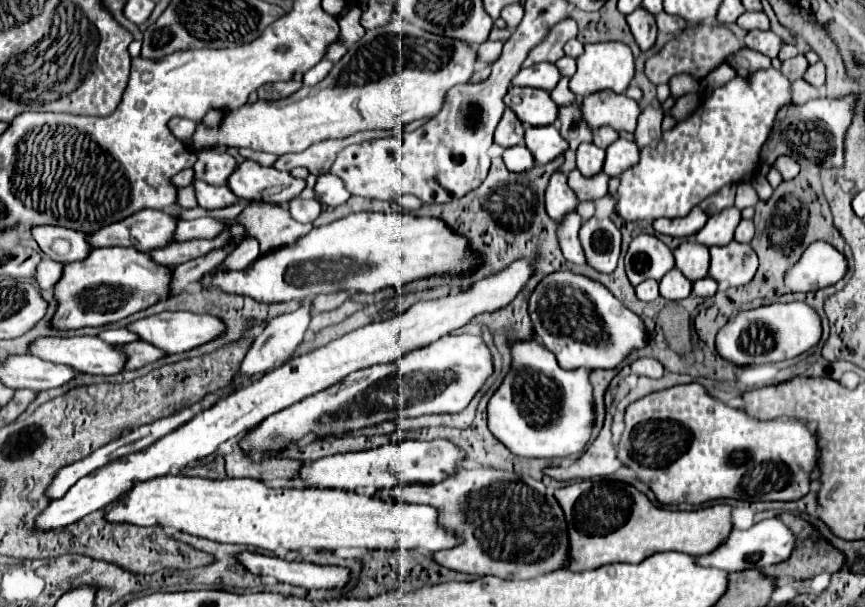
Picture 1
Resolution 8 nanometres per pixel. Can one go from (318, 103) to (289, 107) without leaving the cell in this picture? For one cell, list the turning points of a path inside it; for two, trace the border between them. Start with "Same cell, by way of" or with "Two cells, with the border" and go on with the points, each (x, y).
Same cell, by way of (304, 111)

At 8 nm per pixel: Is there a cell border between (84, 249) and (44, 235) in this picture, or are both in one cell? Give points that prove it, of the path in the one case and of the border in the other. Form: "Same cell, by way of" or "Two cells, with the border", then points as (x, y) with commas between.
Same cell, by way of (66, 234)

